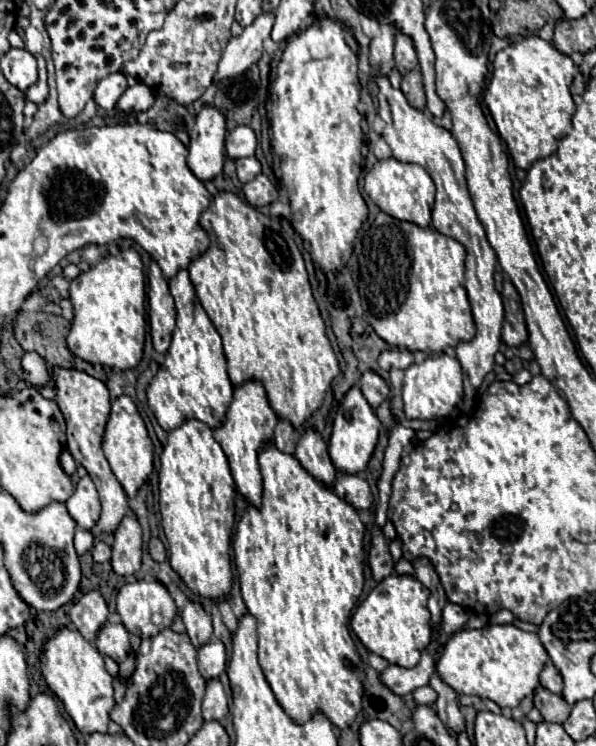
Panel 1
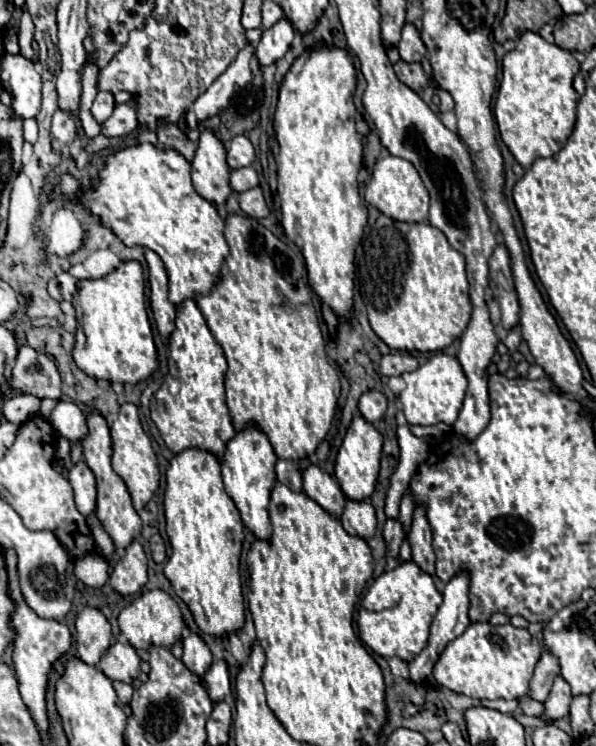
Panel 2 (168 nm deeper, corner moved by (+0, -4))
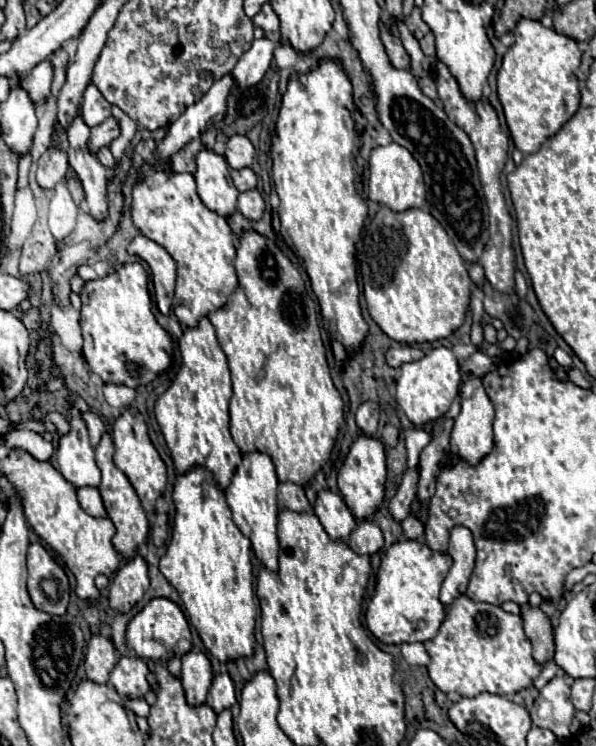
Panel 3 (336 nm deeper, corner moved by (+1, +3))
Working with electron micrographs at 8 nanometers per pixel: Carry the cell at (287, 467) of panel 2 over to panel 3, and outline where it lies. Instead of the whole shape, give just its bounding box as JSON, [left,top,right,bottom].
[278,481,310,513]

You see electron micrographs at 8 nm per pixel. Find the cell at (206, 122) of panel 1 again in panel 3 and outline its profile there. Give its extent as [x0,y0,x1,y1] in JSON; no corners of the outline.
[194,151,238,217]

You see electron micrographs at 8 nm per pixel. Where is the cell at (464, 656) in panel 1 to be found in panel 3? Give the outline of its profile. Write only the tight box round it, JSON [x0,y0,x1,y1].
[424,595,542,697]

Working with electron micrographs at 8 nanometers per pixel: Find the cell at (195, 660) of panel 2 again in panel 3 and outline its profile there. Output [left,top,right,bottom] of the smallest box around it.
[182,651,212,703]

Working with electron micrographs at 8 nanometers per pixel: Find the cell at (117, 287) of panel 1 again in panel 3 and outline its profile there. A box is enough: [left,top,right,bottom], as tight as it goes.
[80,263,172,387]

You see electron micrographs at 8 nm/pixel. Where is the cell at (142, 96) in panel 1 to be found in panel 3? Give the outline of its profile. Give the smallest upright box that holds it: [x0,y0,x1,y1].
[88,117,120,153]

